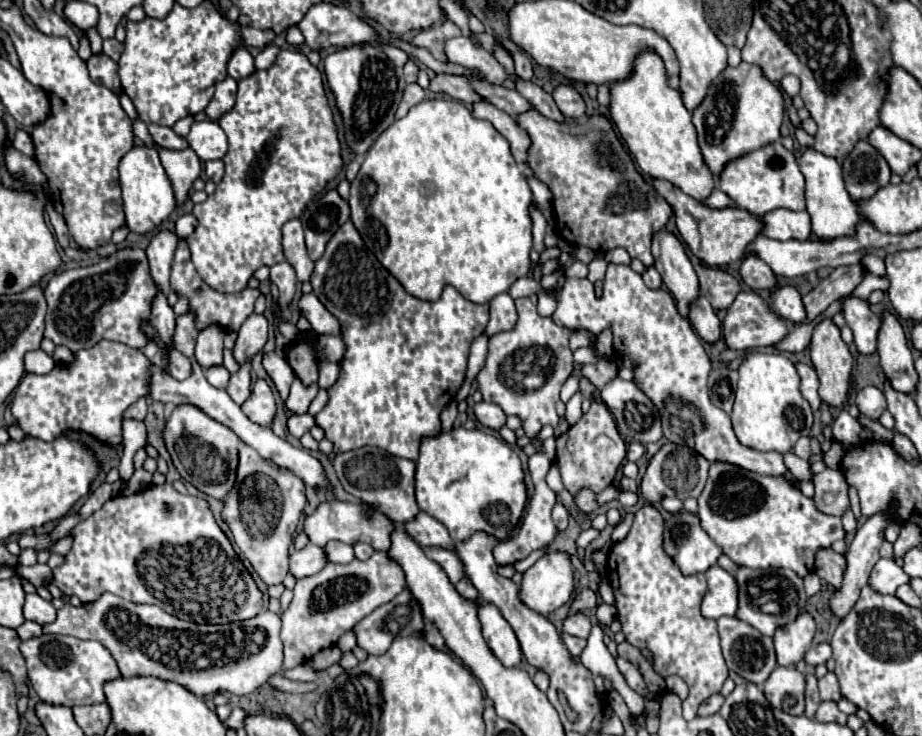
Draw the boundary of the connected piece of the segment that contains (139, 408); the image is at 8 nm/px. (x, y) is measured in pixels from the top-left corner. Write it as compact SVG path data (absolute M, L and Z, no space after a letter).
M140 397L134 405L130 405L130 409L126 409L124 417L126 419L140 419L142 421L146 417L146 399Z

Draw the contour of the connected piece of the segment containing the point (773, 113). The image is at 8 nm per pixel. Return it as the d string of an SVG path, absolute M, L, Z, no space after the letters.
M742 61L738 67L728 67L722 71L710 85L706 99L692 113L692 123L698 131L702 155L714 179L722 175L722 169L730 161L778 141L782 119L782 93L762 75L760 67Z

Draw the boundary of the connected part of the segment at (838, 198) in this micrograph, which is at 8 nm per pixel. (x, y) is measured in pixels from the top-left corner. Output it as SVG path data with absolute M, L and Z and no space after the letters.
M806 149L798 163L800 163L802 175L806 177L806 209L814 223L812 231L824 241L832 241L838 237L852 237L860 221L860 215L854 201L844 189L842 167L838 165L838 161L834 157L826 157L822 153Z

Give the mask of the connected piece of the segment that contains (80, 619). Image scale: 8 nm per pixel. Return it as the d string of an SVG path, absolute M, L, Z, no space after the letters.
M102 593L100 599L96 599L92 603L84 603L80 607L66 603L62 609L58 609L56 621L52 621L50 625L44 627L44 633L72 635L78 639L96 639L116 659L118 669L124 677L152 675L158 679L168 679L168 681L188 687L198 697L218 693L218 691L246 695L246 693L252 693L254 689L258 689L260 685L264 685L272 675L276 675L282 669L282 641L278 637L280 617L270 611L262 611L248 621L238 621L238 623L230 623L230 625L196 625L190 621L182 621L174 615L168 615L158 605L138 605L138 603L126 601L118 595Z

